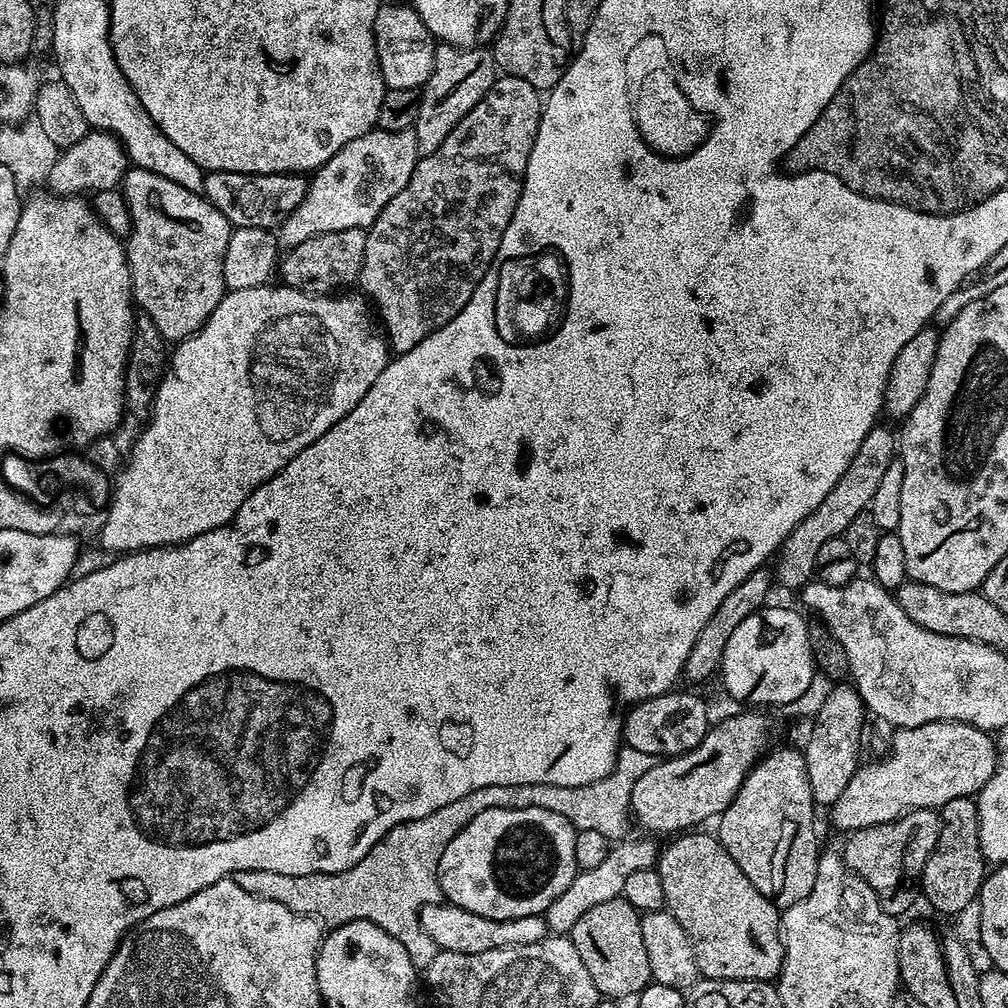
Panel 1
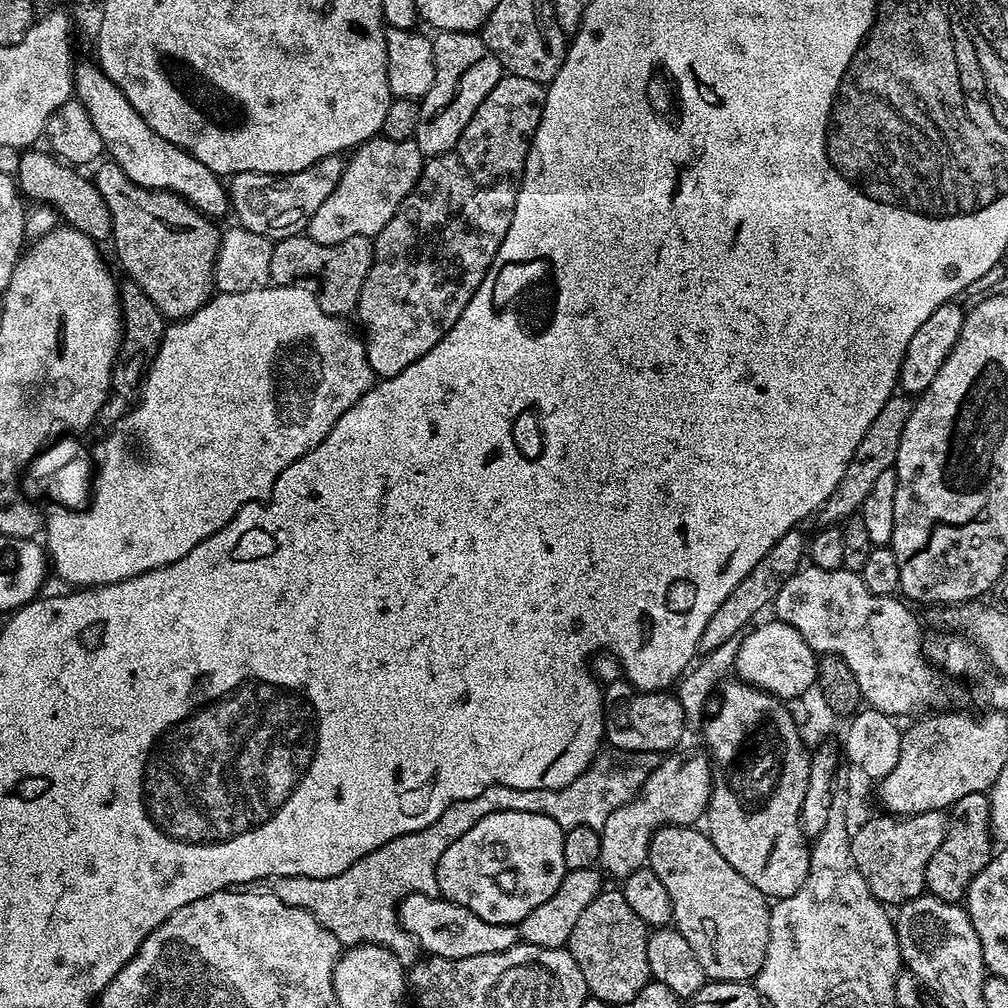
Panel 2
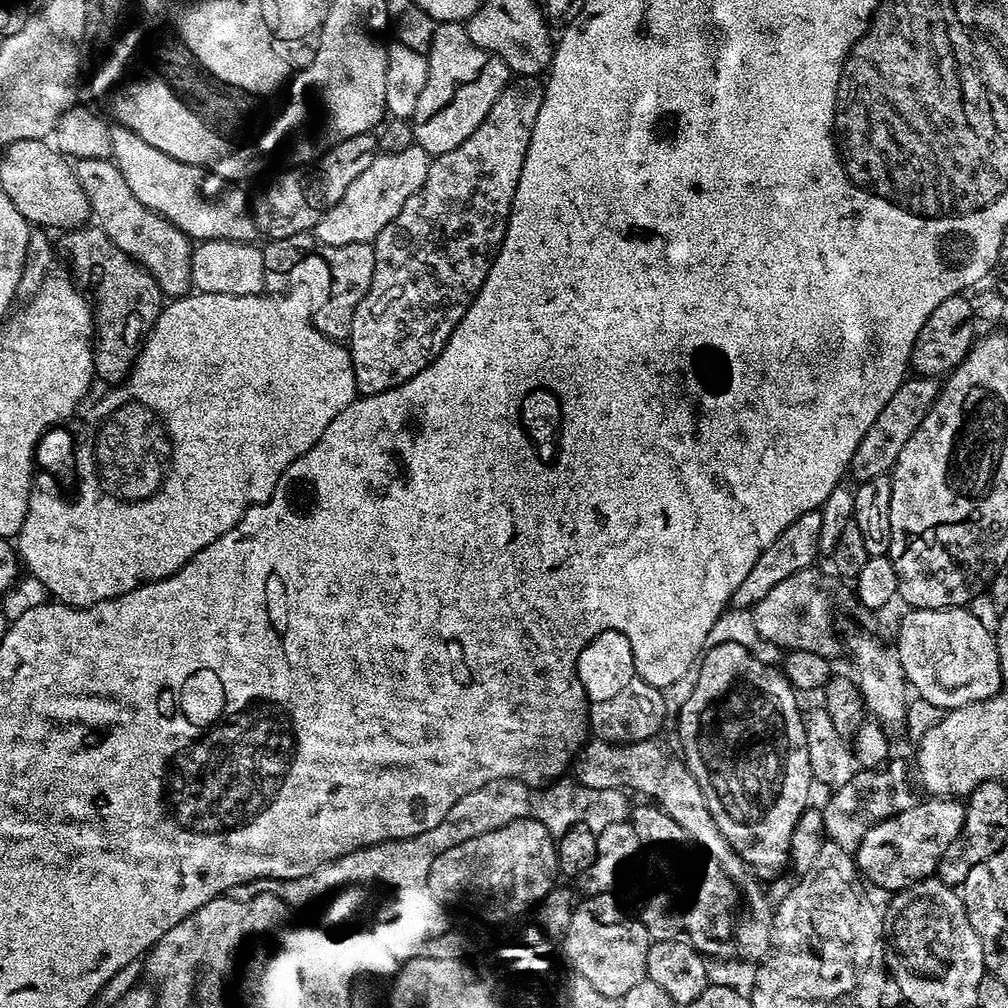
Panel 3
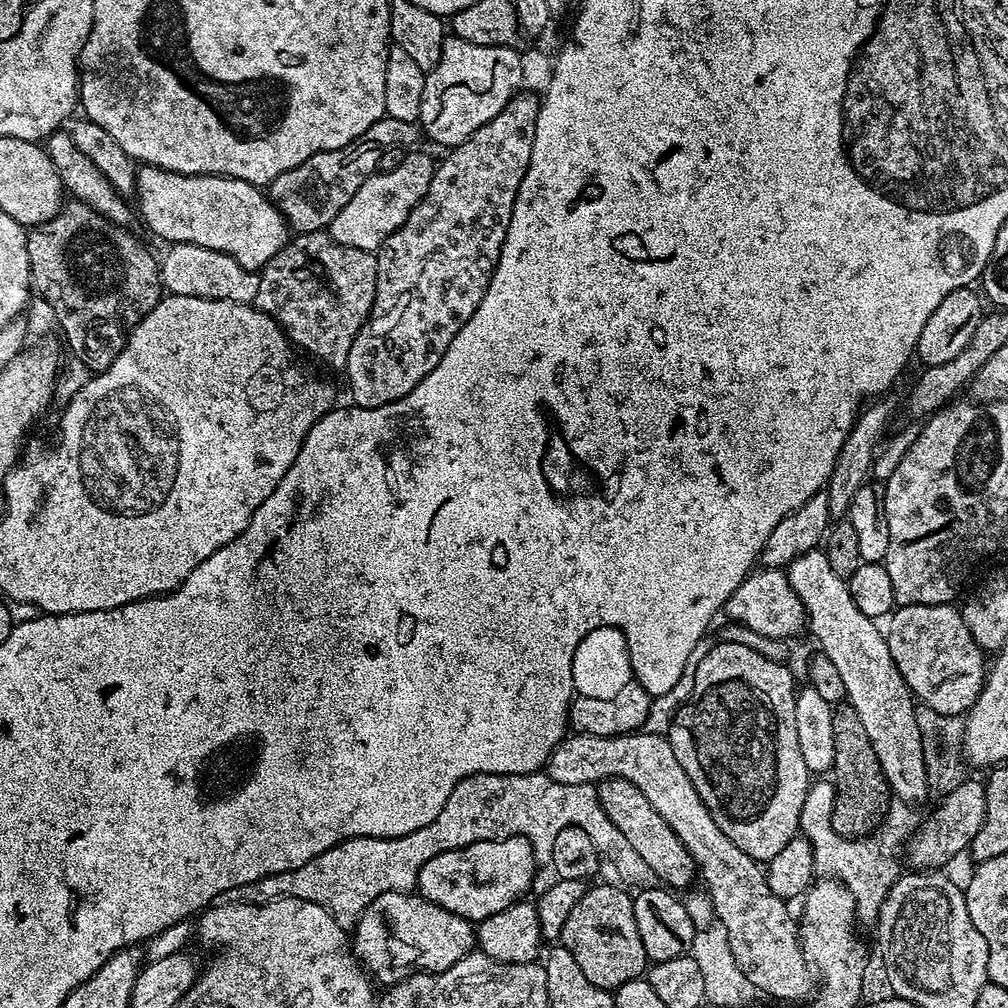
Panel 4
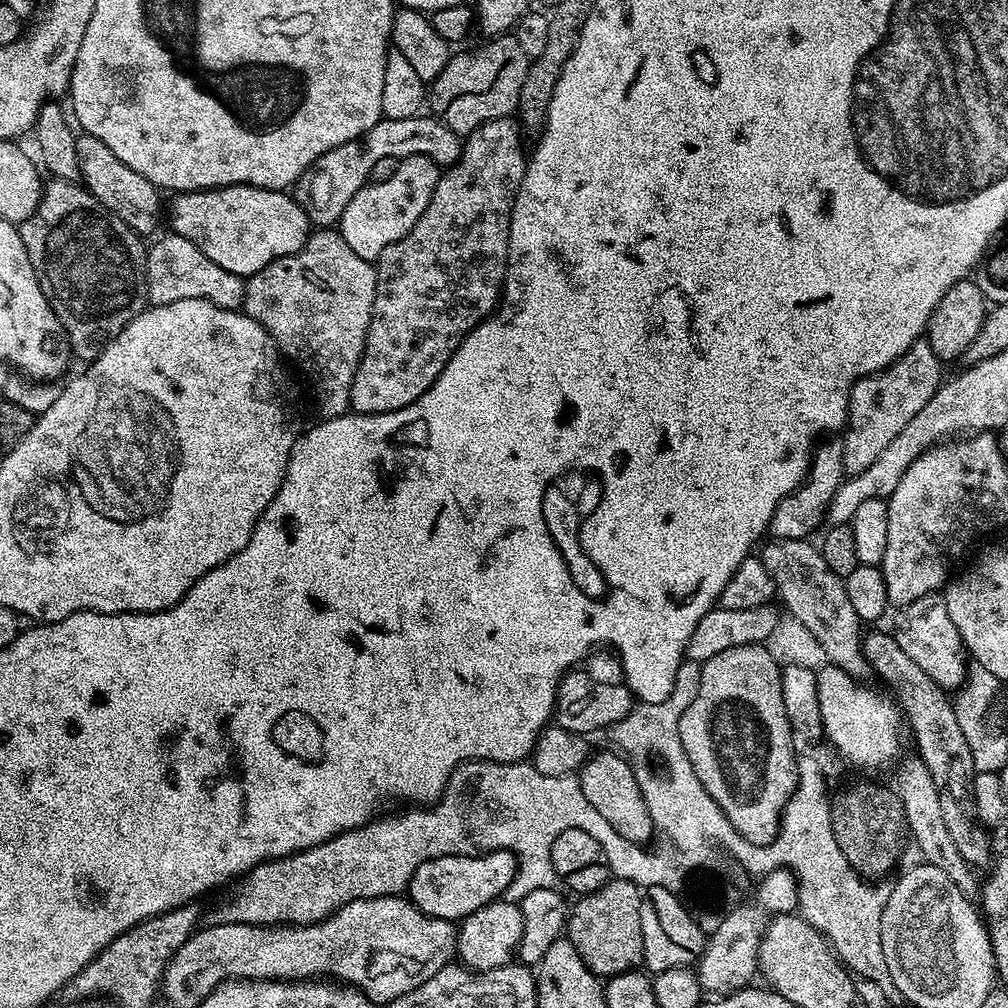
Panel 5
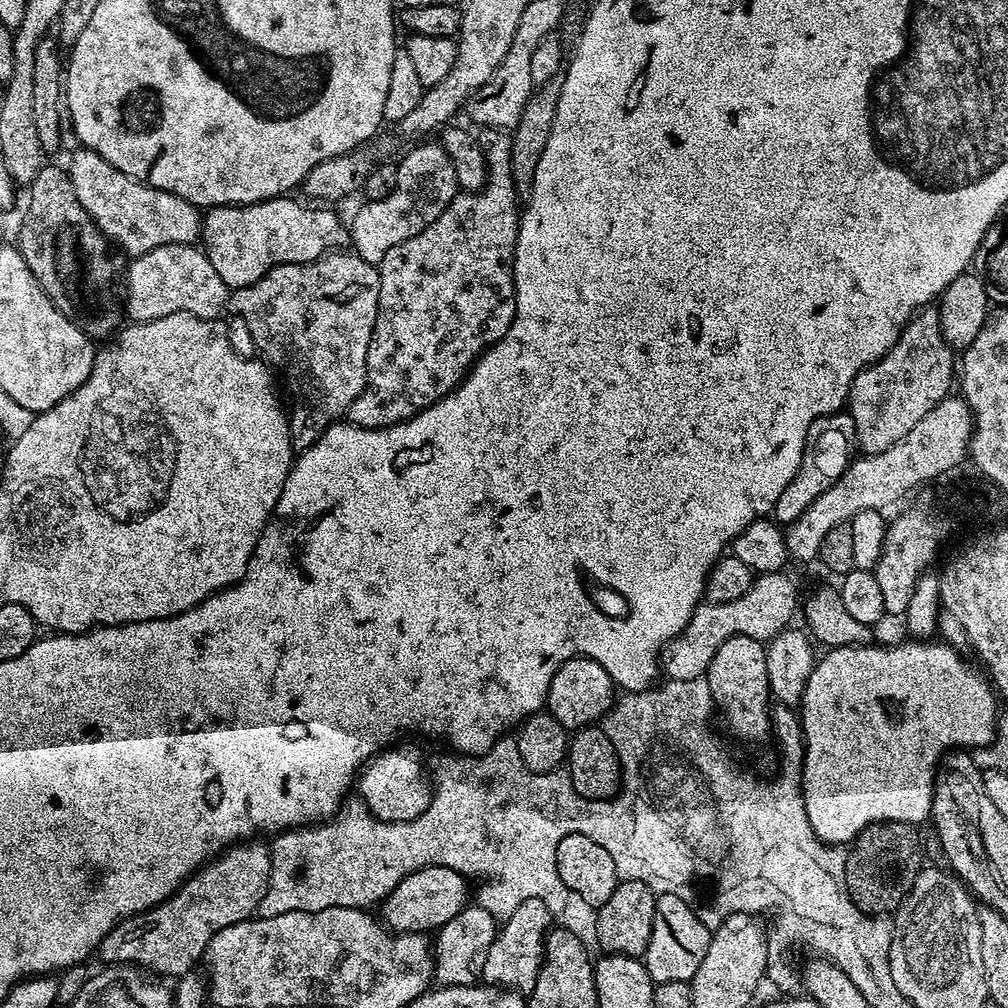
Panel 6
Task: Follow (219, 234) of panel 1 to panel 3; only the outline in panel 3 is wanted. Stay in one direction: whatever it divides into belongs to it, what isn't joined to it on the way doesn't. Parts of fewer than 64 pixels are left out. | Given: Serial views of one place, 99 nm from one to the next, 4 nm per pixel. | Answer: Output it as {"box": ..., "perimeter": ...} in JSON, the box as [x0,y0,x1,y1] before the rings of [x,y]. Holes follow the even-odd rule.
{"box":[74,160,193,298],"perimeter":[[[78,160],[74,164],[76,177],[86,190],[88,201],[92,207],[92,220],[105,232],[106,237],[118,246],[125,254],[130,254],[134,262],[138,262],[158,282],[165,297],[179,298],[189,295],[192,288],[192,250],[193,241],[182,230],[178,230],[164,220],[154,210],[142,206],[134,194],[130,194],[130,186],[126,186],[126,178],[122,178],[122,170],[106,160]]]}

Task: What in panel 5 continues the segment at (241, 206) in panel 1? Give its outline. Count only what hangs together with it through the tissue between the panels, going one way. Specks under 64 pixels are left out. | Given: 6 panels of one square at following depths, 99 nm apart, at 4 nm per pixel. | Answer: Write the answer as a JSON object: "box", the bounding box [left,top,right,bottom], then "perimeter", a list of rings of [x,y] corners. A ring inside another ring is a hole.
{"box":[294,114,461,229],"perimeter":[[[421,114],[410,118],[382,118],[358,139],[346,142],[342,146],[319,156],[296,179],[294,198],[298,202],[298,206],[302,206],[302,210],[308,215],[309,225],[315,226],[317,229],[332,228],[339,221],[340,215],[346,210],[346,206],[350,206],[350,198],[354,198],[354,194],[358,194],[358,190],[362,190],[364,185],[369,183],[370,170],[374,170],[374,166],[381,158],[394,158],[399,162],[411,156],[429,156],[433,162],[440,165],[441,169],[446,169],[460,161],[461,147],[461,133],[450,130],[450,126],[446,126],[435,115]]]}

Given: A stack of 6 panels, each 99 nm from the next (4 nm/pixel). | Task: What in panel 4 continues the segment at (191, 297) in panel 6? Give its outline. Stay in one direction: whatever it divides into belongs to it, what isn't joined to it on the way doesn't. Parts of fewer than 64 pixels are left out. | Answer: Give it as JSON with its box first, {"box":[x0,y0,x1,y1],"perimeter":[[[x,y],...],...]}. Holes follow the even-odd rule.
{"box":[159,244,259,304],"perimeter":[[[173,244],[167,249],[164,260],[159,261],[160,283],[165,293],[173,296],[193,296],[211,300],[229,300],[239,304],[252,304],[258,294],[259,275],[246,266],[240,266],[230,254],[206,250],[206,246]]]}

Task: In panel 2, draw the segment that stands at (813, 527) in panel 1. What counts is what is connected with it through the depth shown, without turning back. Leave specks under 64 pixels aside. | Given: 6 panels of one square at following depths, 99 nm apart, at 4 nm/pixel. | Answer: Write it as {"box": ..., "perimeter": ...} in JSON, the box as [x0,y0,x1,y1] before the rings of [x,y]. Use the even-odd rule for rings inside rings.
{"box":[818,394,913,526],"perimeter":[[[894,394],[882,406],[882,411],[874,422],[870,422],[870,430],[862,438],[858,450],[854,450],[854,458],[846,466],[846,474],[842,482],[826,498],[826,502],[820,508],[818,513],[819,523],[824,526],[836,526],[848,519],[860,507],[862,502],[866,502],[866,494],[870,494],[870,489],[874,486],[874,481],[878,479],[885,470],[890,470],[896,463],[898,454],[898,442],[902,442],[902,430],[906,430],[906,421],[910,419],[912,413],[913,401],[904,394]]]}

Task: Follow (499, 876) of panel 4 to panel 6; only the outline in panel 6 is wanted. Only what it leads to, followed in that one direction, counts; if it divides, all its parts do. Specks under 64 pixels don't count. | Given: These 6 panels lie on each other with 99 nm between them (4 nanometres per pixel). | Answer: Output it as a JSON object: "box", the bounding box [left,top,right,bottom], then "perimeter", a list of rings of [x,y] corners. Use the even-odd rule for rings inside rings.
{"box":[382,866,470,934],"perimeter":[[[430,866],[402,878],[398,886],[382,901],[384,916],[382,920],[391,931],[418,932],[421,934],[435,933],[454,914],[466,907],[470,900],[469,881],[458,870],[450,870],[446,866]]]}

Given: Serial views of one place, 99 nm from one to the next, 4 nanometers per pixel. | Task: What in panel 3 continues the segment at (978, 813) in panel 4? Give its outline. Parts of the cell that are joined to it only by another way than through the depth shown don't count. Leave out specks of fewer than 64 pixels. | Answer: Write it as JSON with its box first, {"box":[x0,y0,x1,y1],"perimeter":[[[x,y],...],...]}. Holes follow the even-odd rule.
{"box":[854,799,964,894],"perimeter":[[[921,799],[912,808],[880,821],[866,832],[854,851],[856,867],[873,889],[881,888],[887,894],[898,893],[936,876],[936,864],[942,854],[946,854],[950,842],[958,838],[963,821],[964,804],[959,799]]]}

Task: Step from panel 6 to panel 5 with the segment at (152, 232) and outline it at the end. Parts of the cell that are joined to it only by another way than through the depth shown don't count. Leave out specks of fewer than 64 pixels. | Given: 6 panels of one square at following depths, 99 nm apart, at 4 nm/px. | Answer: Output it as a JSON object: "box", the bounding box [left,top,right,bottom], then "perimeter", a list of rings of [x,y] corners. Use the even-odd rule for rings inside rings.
{"box":[76,134,160,234],"perimeter":[[[87,134],[77,135],[76,153],[80,163],[80,176],[82,184],[92,192],[94,198],[106,208],[117,215],[118,218],[139,234],[152,232],[160,224],[160,196],[156,185],[151,184],[138,170],[130,170],[126,162],[114,158],[110,146],[106,142]]]}

